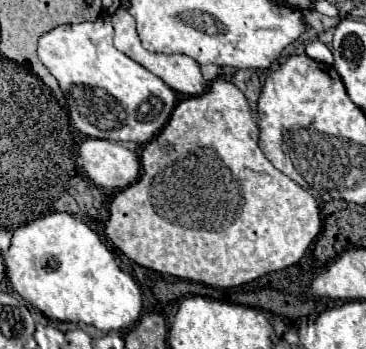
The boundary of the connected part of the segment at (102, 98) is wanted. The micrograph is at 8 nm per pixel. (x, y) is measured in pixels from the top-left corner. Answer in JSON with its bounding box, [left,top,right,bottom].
[37,16,177,144]

